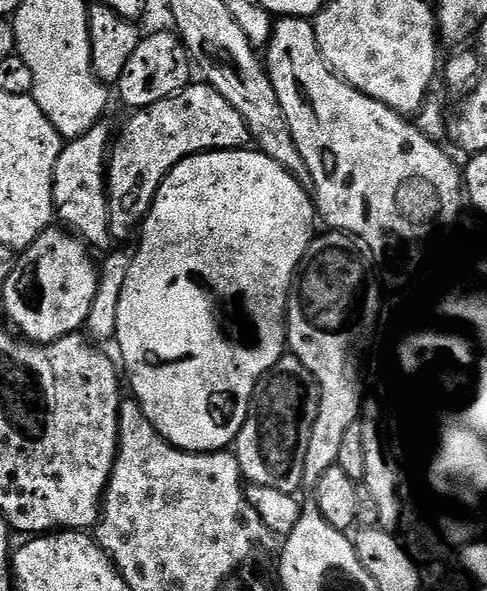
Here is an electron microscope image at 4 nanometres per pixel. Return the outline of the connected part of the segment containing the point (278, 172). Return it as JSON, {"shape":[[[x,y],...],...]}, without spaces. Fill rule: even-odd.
{"shape":[[[249,147],[227,148],[225,150],[211,150],[209,152],[195,152],[186,157],[166,174],[162,185],[154,200],[150,203],[150,212],[140,225],[140,236],[136,244],[137,252],[152,252],[158,256],[158,268],[192,268],[190,280],[184,286],[138,286],[125,281],[120,294],[120,302],[116,310],[116,345],[122,360],[126,363],[126,372],[130,375],[130,388],[133,399],[138,401],[143,414],[150,419],[158,435],[171,444],[173,448],[180,448],[183,452],[220,452],[233,445],[238,431],[246,421],[246,405],[250,403],[250,396],[254,393],[254,385],[284,355],[286,343],[286,301],[291,291],[298,263],[306,253],[312,233],[315,231],[316,209],[311,193],[304,189],[303,181],[297,180],[280,162],[268,158],[264,153],[251,150]]]}

